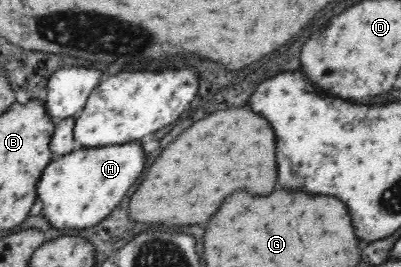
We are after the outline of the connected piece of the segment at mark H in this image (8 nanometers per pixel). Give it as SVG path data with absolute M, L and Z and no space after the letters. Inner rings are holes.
M141 142L111 144L97 148L77 147L45 168L37 194L43 200L43 214L53 228L89 228L107 218L125 198L145 170Z

